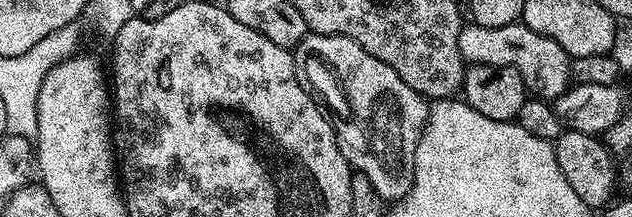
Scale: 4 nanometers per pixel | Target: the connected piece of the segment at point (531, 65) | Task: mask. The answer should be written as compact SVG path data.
M521 21L504 24L504 28L484 28L473 24L463 25L460 32L460 56L470 66L511 66L520 72L527 91L535 98L553 100L559 98L572 85L572 59L569 54L548 40L523 26Z

